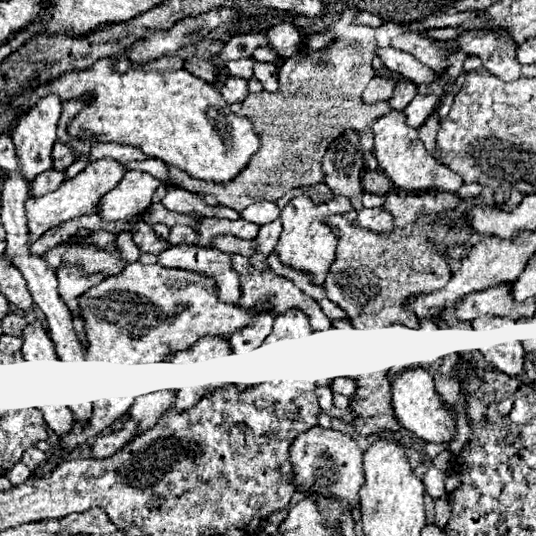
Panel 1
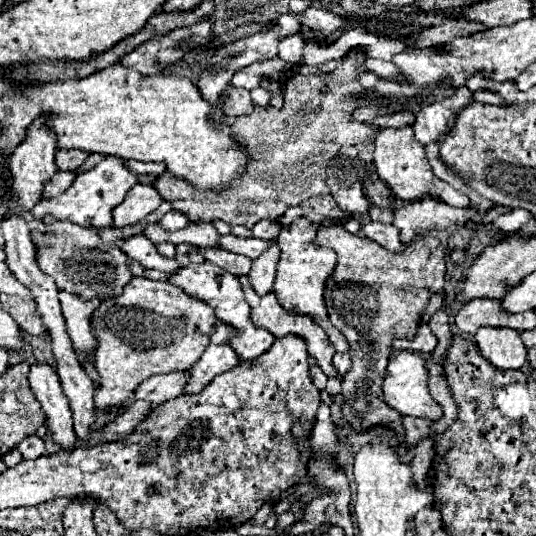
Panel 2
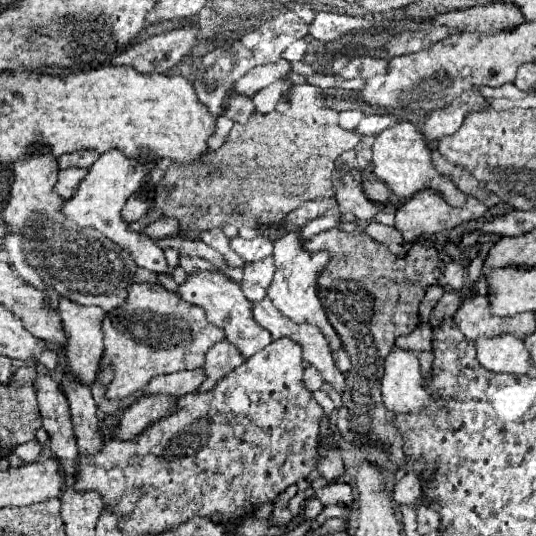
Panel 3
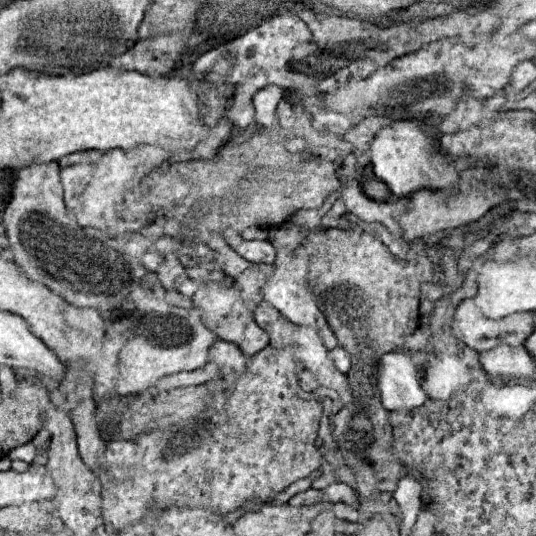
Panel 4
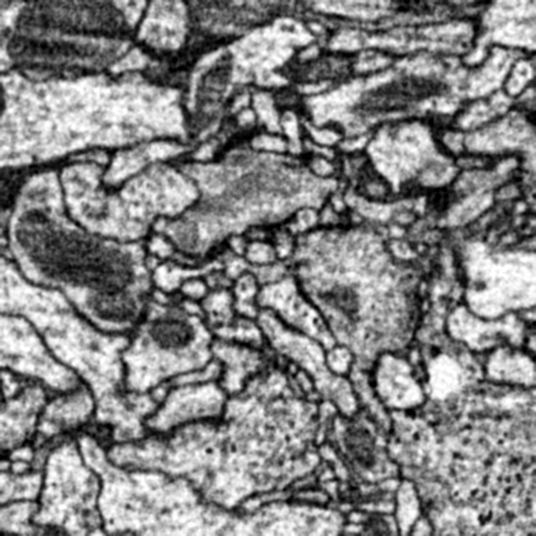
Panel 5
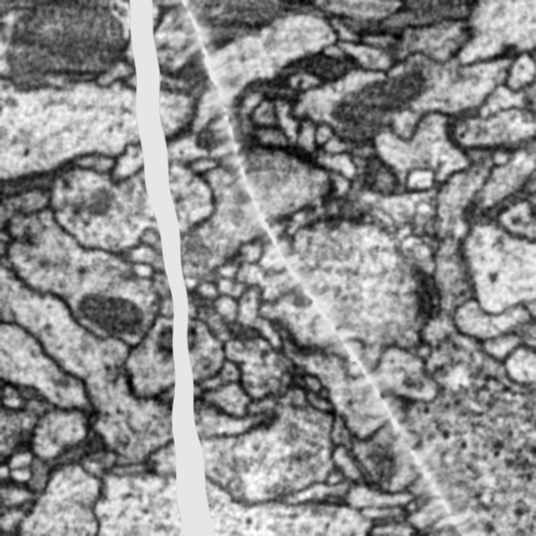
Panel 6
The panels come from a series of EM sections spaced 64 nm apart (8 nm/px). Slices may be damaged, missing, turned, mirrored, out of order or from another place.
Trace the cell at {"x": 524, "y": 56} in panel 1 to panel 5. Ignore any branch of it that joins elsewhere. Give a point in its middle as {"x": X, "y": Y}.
{"x": 524, "y": 75}

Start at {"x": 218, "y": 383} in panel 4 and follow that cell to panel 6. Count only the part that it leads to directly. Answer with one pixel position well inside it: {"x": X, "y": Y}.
{"x": 264, "y": 372}

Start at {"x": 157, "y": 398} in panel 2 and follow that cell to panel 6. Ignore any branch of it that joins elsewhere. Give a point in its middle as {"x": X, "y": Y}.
{"x": 230, "y": 373}

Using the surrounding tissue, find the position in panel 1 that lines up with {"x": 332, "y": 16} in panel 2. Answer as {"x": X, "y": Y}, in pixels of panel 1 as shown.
{"x": 331, "y": 7}

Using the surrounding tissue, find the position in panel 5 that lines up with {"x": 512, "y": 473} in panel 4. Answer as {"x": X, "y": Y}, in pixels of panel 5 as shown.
{"x": 512, "y": 473}

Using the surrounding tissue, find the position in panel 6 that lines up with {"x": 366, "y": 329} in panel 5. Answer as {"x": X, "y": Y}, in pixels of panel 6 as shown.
{"x": 376, "y": 322}

